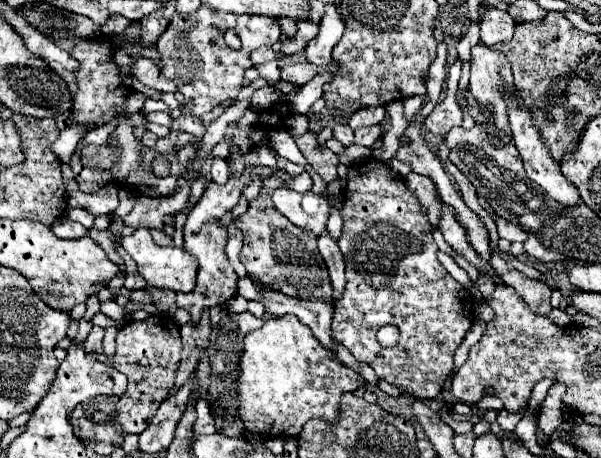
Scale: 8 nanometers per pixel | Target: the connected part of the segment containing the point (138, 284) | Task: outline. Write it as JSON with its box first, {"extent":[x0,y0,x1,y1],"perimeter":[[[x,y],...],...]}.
{"extent":[124,262,146,288],"perimeter":[[[132,262],[132,264],[128,264],[126,268],[128,268],[128,276],[126,276],[124,286],[126,286],[126,288],[144,288],[144,286],[146,286],[146,282],[144,282],[144,278],[138,274],[136,264]]]}

